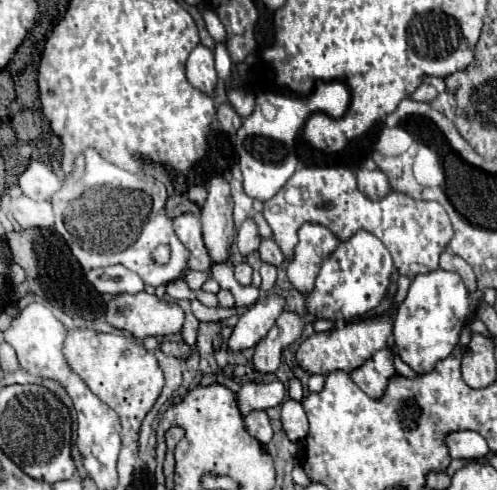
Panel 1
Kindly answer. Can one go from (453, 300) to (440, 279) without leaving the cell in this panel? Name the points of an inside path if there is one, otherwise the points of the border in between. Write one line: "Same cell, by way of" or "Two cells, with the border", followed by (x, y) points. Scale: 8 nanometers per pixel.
Same cell, by way of (448, 289)

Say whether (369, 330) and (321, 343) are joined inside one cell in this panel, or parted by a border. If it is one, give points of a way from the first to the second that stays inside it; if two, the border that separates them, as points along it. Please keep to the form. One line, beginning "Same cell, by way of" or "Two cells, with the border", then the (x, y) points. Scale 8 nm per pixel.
Same cell, by way of (351, 333), (333, 338)

